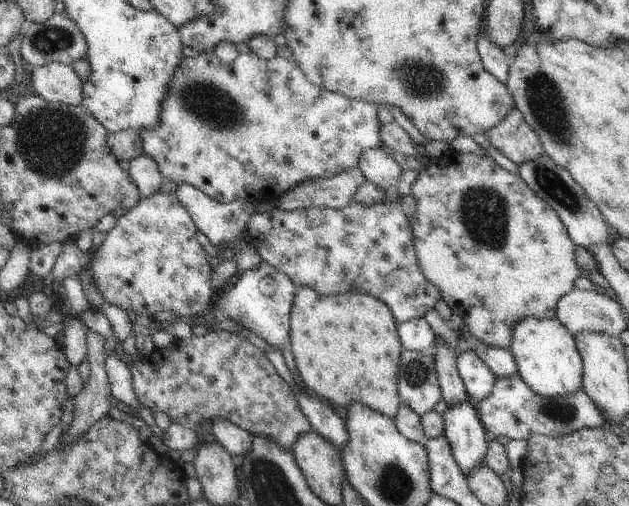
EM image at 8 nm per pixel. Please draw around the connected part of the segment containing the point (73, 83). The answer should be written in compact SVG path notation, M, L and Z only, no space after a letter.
M50 62L37 67L30 74L35 93L47 102L58 102L67 106L82 104L83 81L71 65Z

